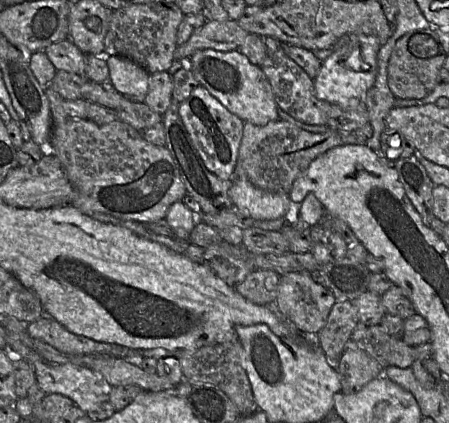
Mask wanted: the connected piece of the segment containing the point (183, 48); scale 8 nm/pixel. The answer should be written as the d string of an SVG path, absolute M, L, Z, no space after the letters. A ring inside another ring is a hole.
M207 20L202 27L193 32L186 43L176 48L174 59L186 63L195 52L203 49L222 52L239 50L248 34L235 20Z

